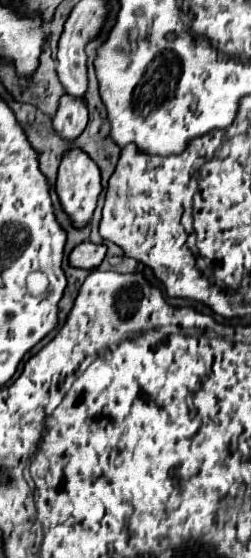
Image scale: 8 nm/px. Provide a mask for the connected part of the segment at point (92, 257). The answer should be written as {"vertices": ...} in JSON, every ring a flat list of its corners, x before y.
{"vertices":[[82,242,78,244,72,254,70,254,70,264,76,268,98,268,100,262,106,256,106,246,104,244,94,244,94,242]]}

